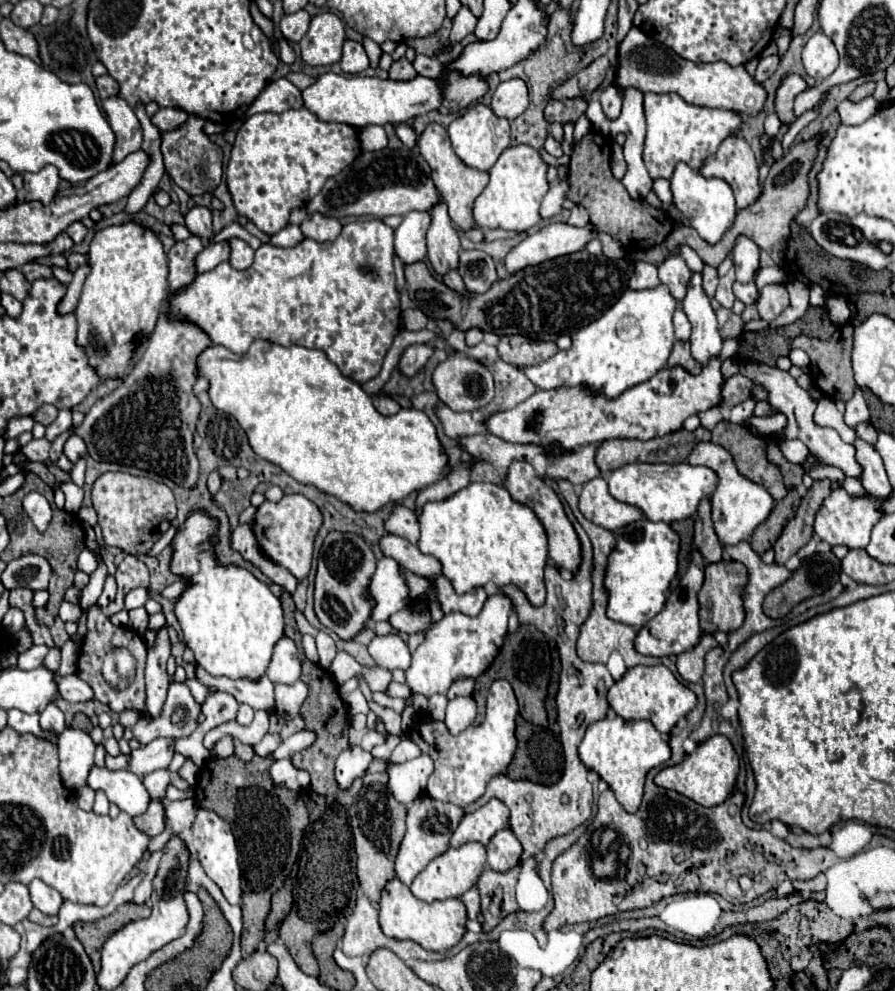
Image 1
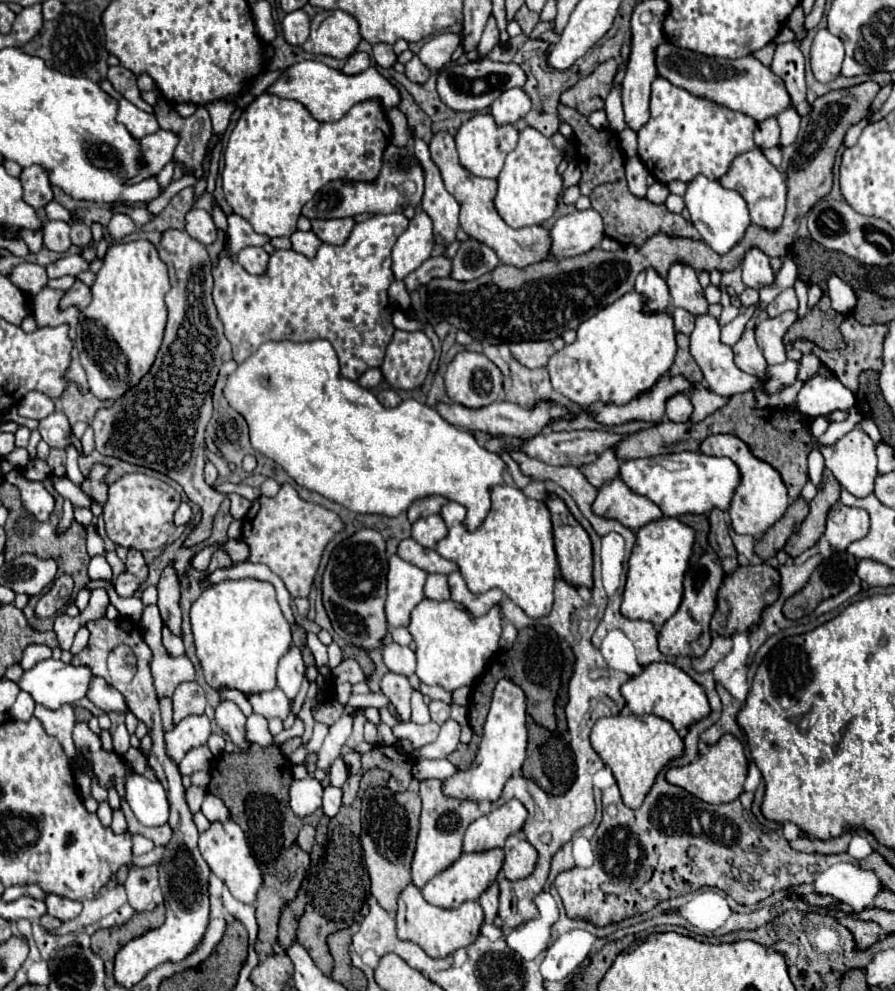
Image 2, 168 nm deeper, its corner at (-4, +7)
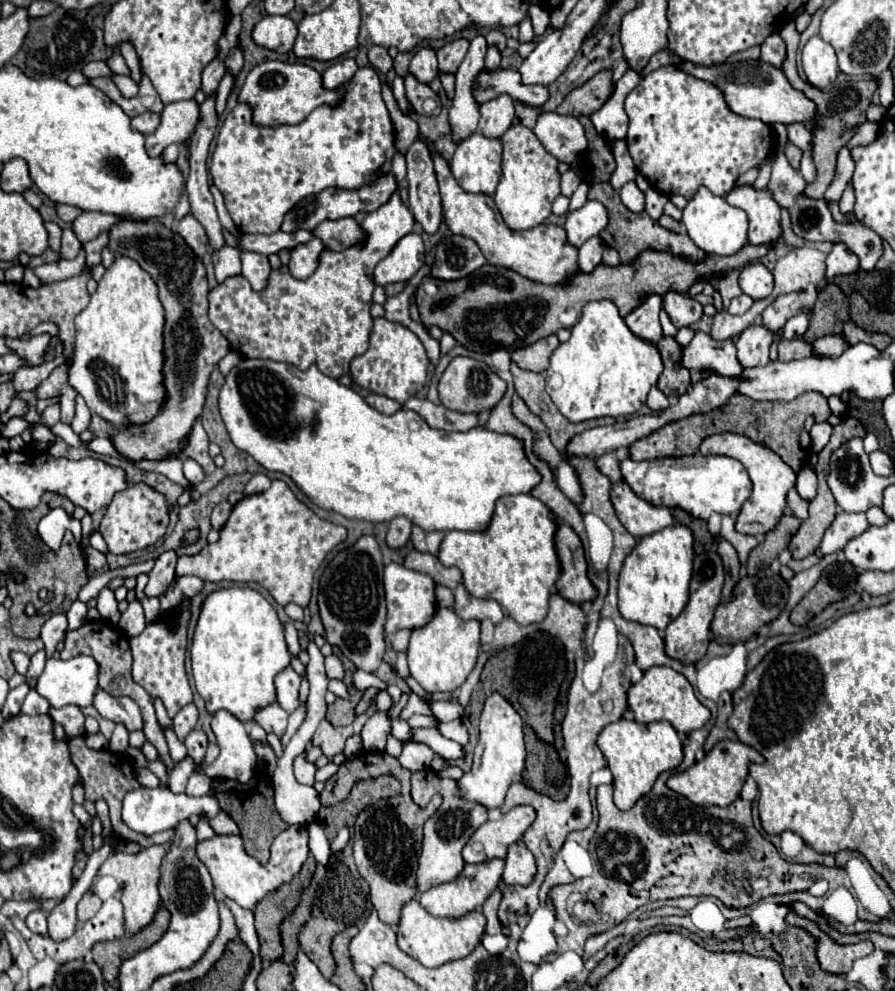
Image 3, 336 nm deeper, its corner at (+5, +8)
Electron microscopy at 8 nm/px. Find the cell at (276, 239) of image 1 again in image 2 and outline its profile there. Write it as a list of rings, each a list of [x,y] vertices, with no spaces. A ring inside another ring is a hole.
[[[300,230],[294,232],[290,236],[290,240],[292,240],[292,250],[304,254],[306,258],[314,258],[316,256],[316,250],[322,244],[322,240],[314,232],[300,232]]]

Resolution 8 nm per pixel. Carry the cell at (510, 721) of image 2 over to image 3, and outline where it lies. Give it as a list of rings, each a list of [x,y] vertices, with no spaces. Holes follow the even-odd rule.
[[[493,693],[485,699],[485,707],[481,713],[481,737],[475,747],[473,767],[469,773],[465,773],[457,781],[457,789],[461,797],[465,797],[467,801],[481,803],[487,809],[499,807],[505,799],[505,791],[513,783],[513,777],[519,775],[523,767],[525,767],[523,721],[505,697],[501,697],[499,693]]]

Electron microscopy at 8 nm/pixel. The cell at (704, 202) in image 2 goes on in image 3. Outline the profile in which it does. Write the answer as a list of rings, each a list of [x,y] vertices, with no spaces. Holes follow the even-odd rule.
[[[699,187],[697,193],[687,201],[681,223],[685,225],[687,235],[697,243],[697,247],[711,255],[733,255],[747,243],[745,211],[729,205],[723,197],[713,195],[707,187]]]

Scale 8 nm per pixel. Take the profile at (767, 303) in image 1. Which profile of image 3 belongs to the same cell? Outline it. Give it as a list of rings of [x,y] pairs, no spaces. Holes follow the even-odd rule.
[[[787,293],[787,295],[779,295],[765,311],[763,311],[763,325],[769,327],[771,331],[777,331],[779,327],[783,327],[787,323],[787,319],[791,319],[793,315],[801,313],[801,299],[799,293]]]

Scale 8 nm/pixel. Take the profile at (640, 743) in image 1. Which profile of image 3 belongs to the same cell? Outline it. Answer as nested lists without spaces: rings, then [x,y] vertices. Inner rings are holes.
[[[619,719],[609,723],[597,735],[597,747],[601,749],[607,767],[613,773],[613,799],[619,809],[631,809],[637,799],[651,791],[659,773],[675,769],[683,759],[683,745],[677,731],[667,721],[637,723],[629,719]]]

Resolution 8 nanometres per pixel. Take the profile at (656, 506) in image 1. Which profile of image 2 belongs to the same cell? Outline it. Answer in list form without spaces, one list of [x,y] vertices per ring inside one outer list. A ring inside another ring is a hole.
[[[680,452],[642,460],[626,460],[620,466],[620,478],[632,492],[650,498],[664,512],[664,516],[706,514],[712,508],[728,510],[734,490],[740,484],[738,466],[730,458],[706,456],[702,452]]]

